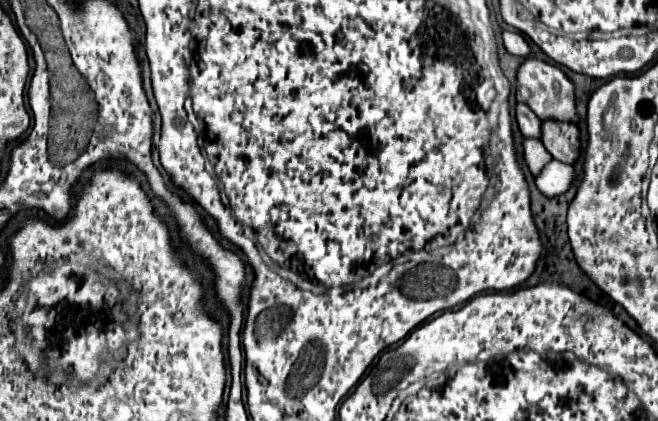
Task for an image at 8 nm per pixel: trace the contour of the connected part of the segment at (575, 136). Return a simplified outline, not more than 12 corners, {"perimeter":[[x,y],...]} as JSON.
{"perimeter":[[542,122],[542,144],[554,160],[580,158],[580,130]]}

